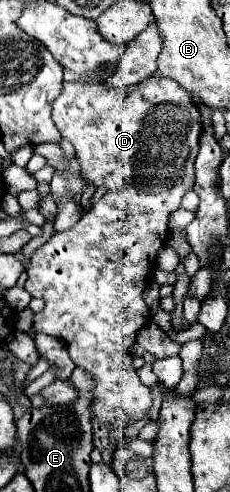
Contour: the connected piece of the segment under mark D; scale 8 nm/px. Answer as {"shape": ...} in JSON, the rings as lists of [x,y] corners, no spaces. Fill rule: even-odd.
{"shape":[[[149,77],[145,79],[145,93],[131,93],[127,95],[125,99],[119,99],[115,89],[107,89],[105,83],[63,83],[63,91],[61,95],[53,101],[53,121],[59,129],[59,133],[69,139],[75,147],[75,153],[77,153],[77,161],[81,165],[81,173],[93,181],[95,187],[107,187],[107,193],[103,195],[103,199],[99,199],[97,203],[91,205],[91,209],[87,211],[87,215],[81,215],[81,219],[69,229],[69,231],[61,231],[61,233],[55,233],[43,247],[39,247],[33,257],[31,257],[31,265],[27,269],[27,283],[25,283],[25,291],[31,295],[31,297],[39,297],[45,301],[45,307],[33,317],[33,325],[31,325],[31,331],[33,333],[45,333],[45,335],[51,335],[51,337],[57,337],[61,339],[67,349],[69,349],[69,355],[71,359],[75,361],[77,367],[85,369],[93,381],[95,381],[95,389],[93,389],[93,399],[91,399],[91,411],[95,413],[95,419],[103,425],[103,427],[117,427],[121,425],[123,421],[127,421],[129,413],[135,413],[135,421],[143,419],[151,407],[151,389],[145,387],[137,373],[135,373],[135,367],[133,367],[133,357],[129,357],[129,349],[133,347],[135,343],[135,337],[137,337],[137,331],[143,329],[147,323],[149,323],[149,307],[145,305],[143,301],[143,291],[149,283],[147,275],[151,273],[153,269],[153,261],[157,257],[157,251],[165,245],[165,239],[167,239],[167,219],[169,219],[169,213],[175,211],[183,199],[183,195],[187,191],[193,189],[195,185],[195,169],[193,169],[193,163],[195,163],[195,157],[199,153],[199,133],[203,133],[203,125],[201,125],[201,113],[199,113],[199,105],[193,101],[193,97],[179,87],[179,83],[175,83],[173,79],[155,79],[155,77]]]}

